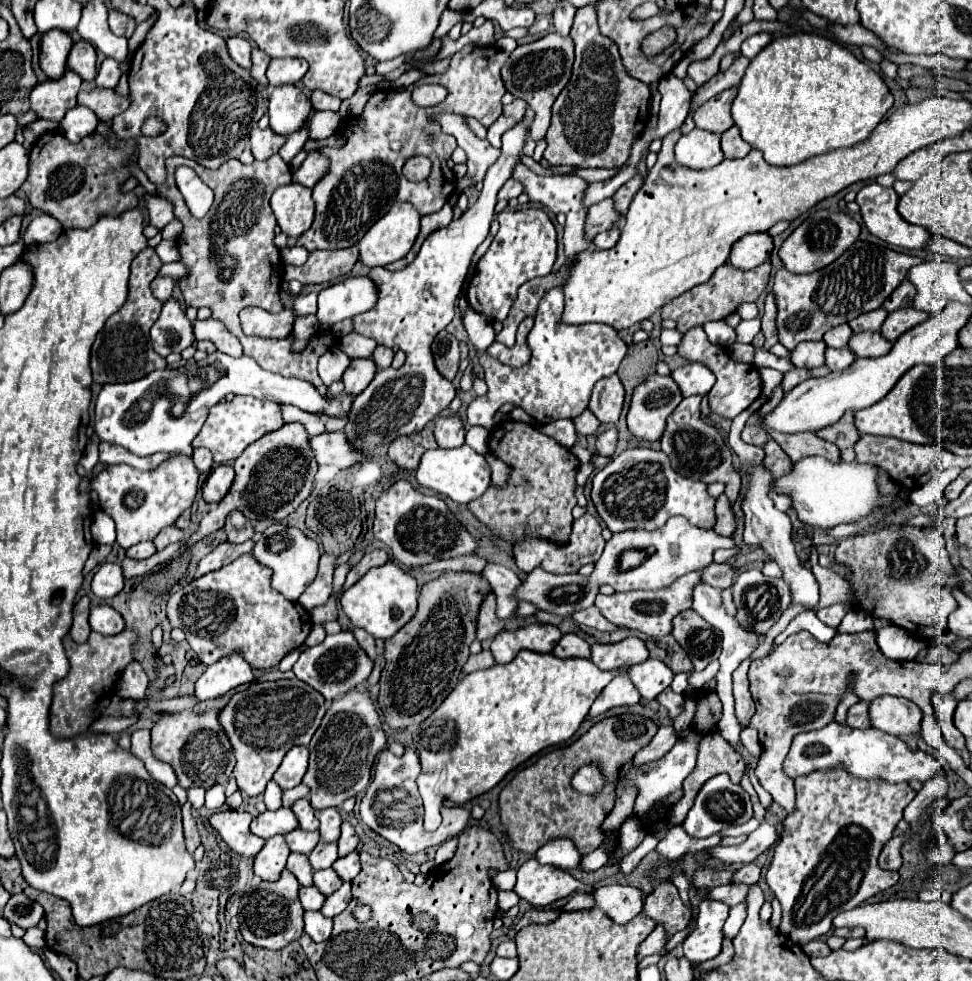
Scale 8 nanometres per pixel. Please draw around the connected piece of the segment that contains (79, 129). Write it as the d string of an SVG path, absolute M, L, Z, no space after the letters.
M74 106L66 112L66 116L60 120L60 132L70 142L80 142L84 136L90 136L98 126L98 118L90 108Z

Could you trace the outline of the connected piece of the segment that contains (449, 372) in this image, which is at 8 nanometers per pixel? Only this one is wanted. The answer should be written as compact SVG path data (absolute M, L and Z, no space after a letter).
M442 330L436 340L432 342L432 354L434 354L434 362L438 372L452 380L458 372L458 364L460 364L460 350L458 350L458 340L448 334L446 330Z

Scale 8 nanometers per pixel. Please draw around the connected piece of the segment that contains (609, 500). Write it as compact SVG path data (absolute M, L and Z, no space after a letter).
M630 448L614 456L608 466L598 470L592 478L592 502L598 516L612 532L628 528L660 528L668 518L680 514L690 524L714 526L714 498L708 496L704 482L694 482L672 470L668 456L650 448Z

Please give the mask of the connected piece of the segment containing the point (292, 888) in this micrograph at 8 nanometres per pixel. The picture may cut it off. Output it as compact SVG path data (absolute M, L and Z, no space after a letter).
M284 870L276 882L262 882L258 888L244 894L238 910L242 938L254 946L268 948L268 950L280 950L292 940L296 940L304 928L304 922L302 922L304 910L298 900L298 888L300 884L296 876Z

